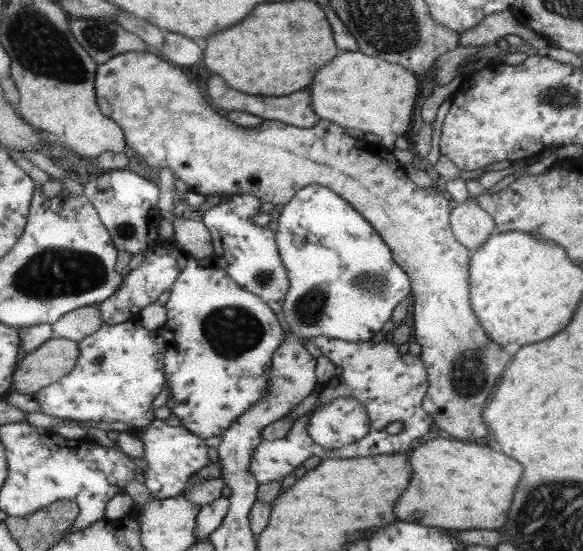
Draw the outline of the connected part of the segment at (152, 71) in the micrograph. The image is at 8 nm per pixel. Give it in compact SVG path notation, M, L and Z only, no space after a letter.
M153 49L146 51L140 50L120 53L104 61L104 64L98 65L95 74L95 95L97 105L103 112L103 115L115 120L124 129L125 139L130 153L144 160L144 164L150 164L150 167L157 167L159 169L169 168L175 174L175 178L183 180L184 184L186 184L192 192L198 192L198 194L203 195L221 194L226 196L240 193L252 193L255 194L257 199L260 199L261 202L272 202L274 205L285 205L300 188L304 188L311 184L319 184L333 190L340 198L344 198L346 202L349 202L375 228L376 234L380 235L382 240L388 245L388 248L390 248L392 258L396 261L396 264L399 264L400 268L405 270L410 280L411 296L414 301L413 342L421 347L420 358L426 365L429 384L427 395L423 398L421 407L428 416L434 420L438 428L445 430L448 434L452 434L452 436L456 436L456 438L462 438L462 440L464 440L464 438L487 437L490 432L487 428L487 424L484 423L483 420L483 408L486 405L486 401L492 397L492 390L494 390L494 386L496 386L500 374L504 372L506 364L508 364L512 358L510 358L508 352L504 352L502 346L498 346L496 342L492 342L492 340L486 336L484 328L480 326L480 321L476 320L476 316L474 316L474 312L472 312L470 294L468 294L469 260L472 250L460 244L454 236L449 219L453 203L448 196L440 191L433 192L432 189L418 187L408 175L406 175L404 166L400 161L398 161L393 153L384 145L372 144L368 141L362 142L363 139L357 139L356 136L349 136L344 128L340 128L340 126L336 126L336 124L332 124L332 122L328 122L328 120L318 120L318 124L312 126L312 128L294 128L294 126L282 124L282 122L278 122L278 120L266 120L266 122L260 123L258 126L242 128L229 118L216 114L216 112L206 104L204 96L200 93L200 88L198 88L198 84L196 83L197 80L188 77L180 69L180 66L168 64L168 61L161 57L157 51Z

